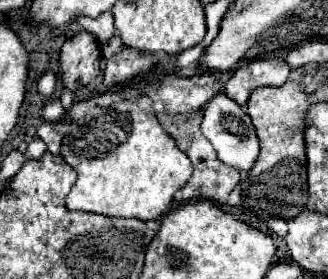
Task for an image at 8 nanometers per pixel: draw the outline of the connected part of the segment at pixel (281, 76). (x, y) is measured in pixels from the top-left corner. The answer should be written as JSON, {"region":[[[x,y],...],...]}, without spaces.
{"region":[[[257,59],[237,67],[237,71],[225,81],[223,93],[239,103],[247,105],[247,99],[255,87],[263,85],[283,85],[289,77],[289,67],[283,59]]]}

